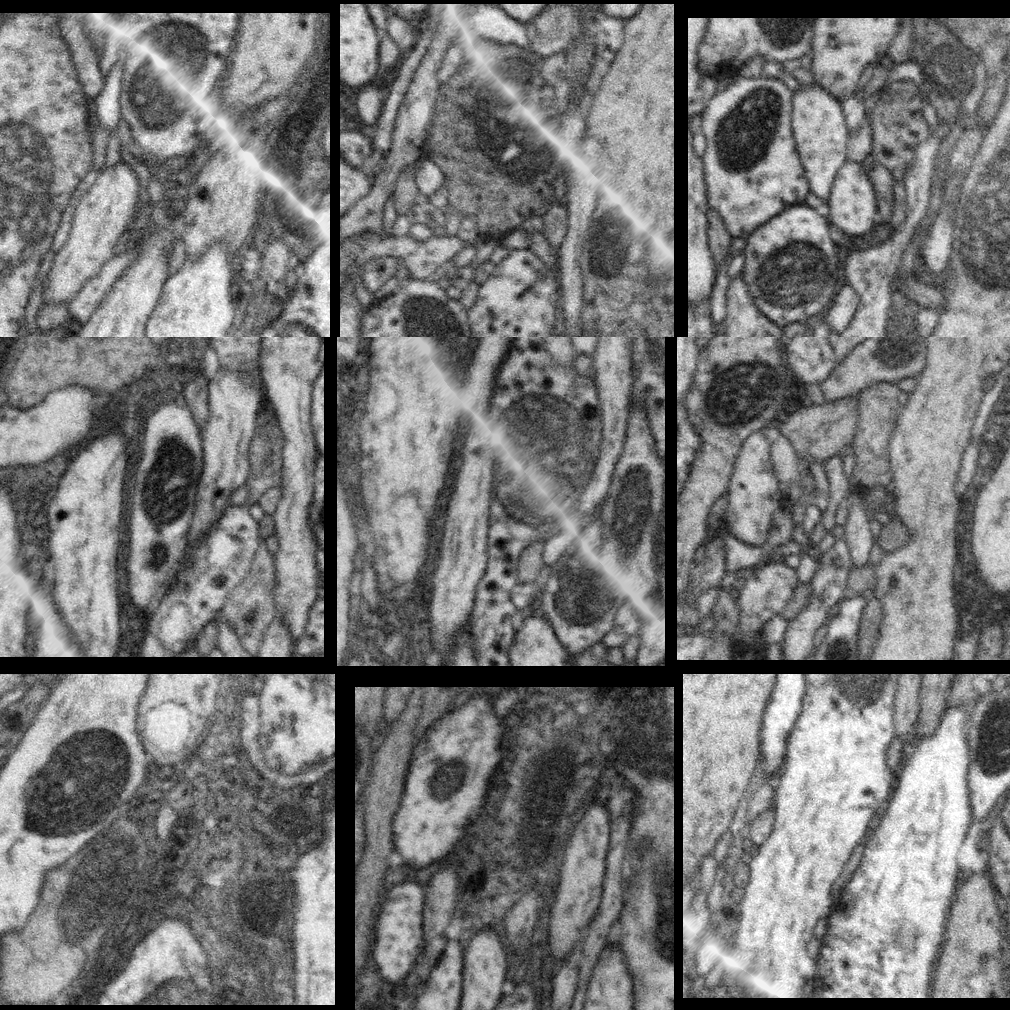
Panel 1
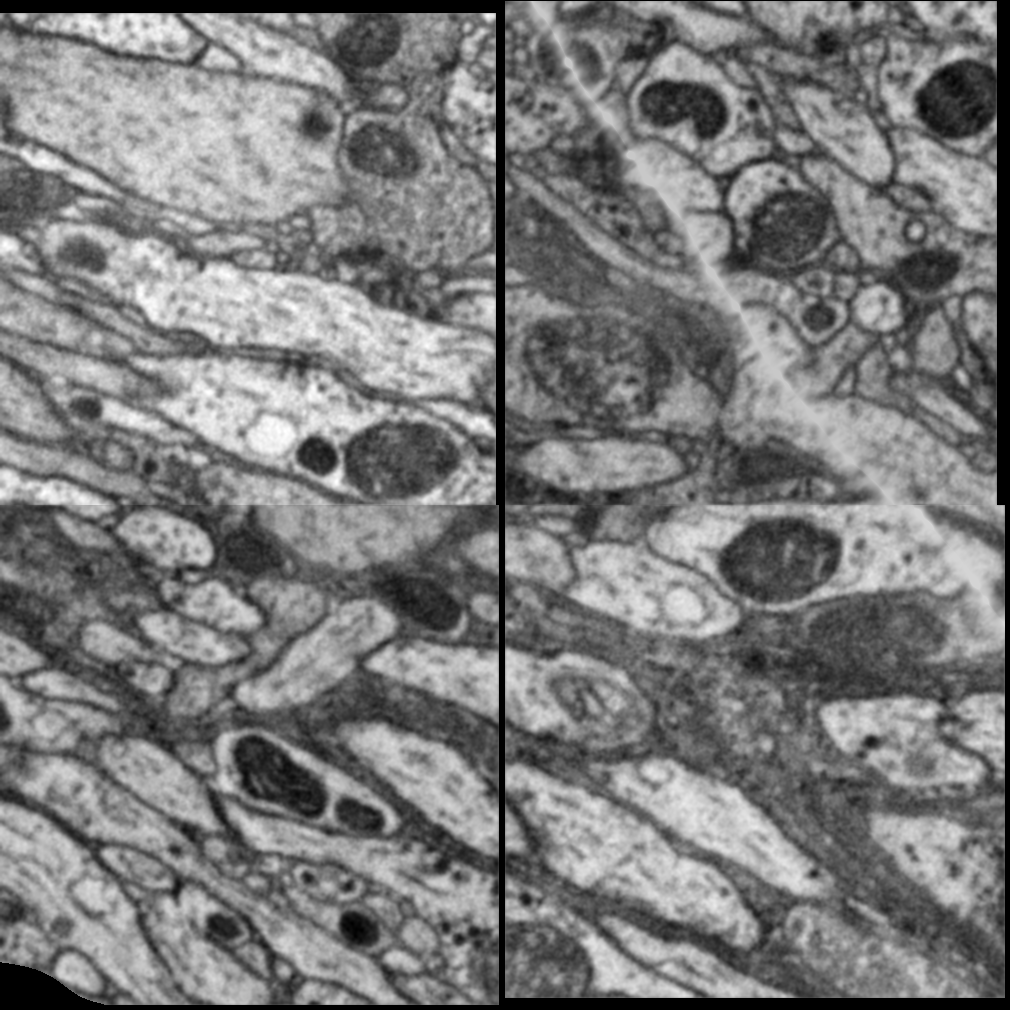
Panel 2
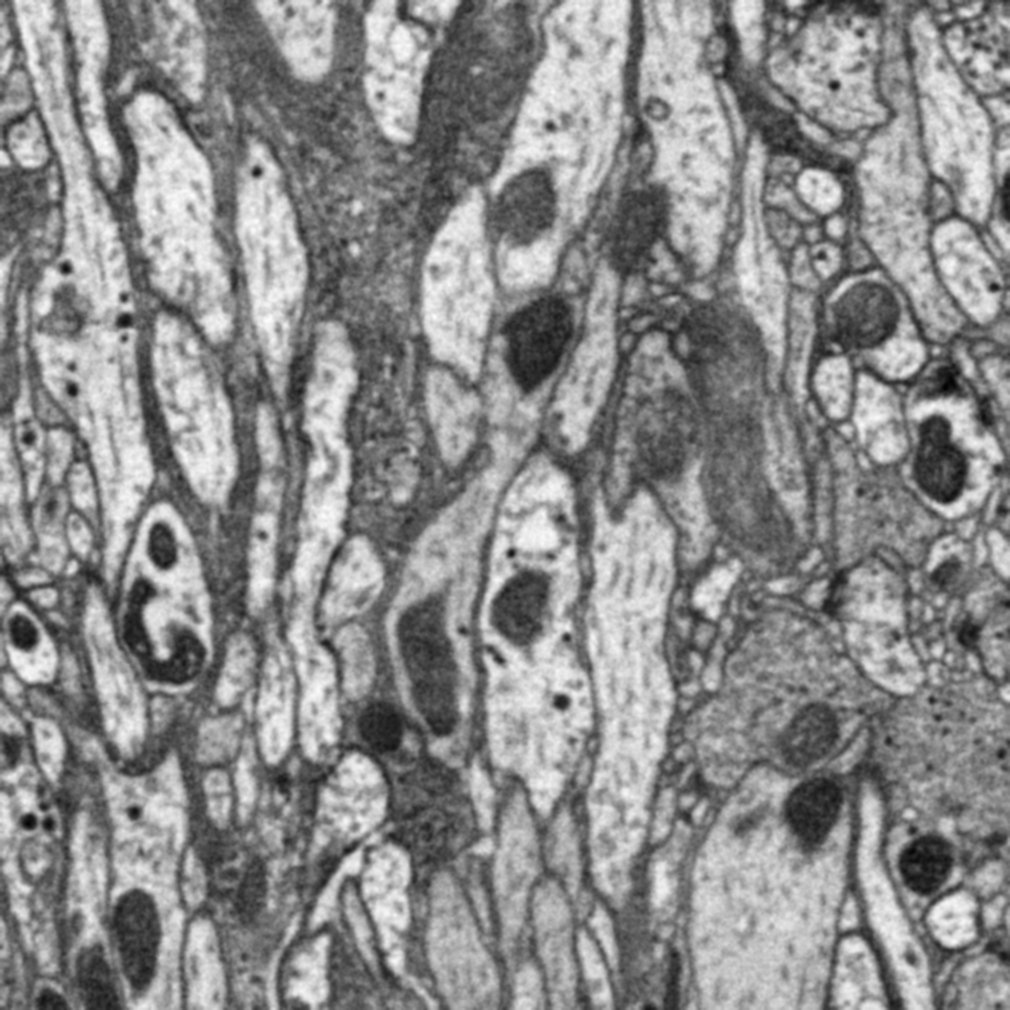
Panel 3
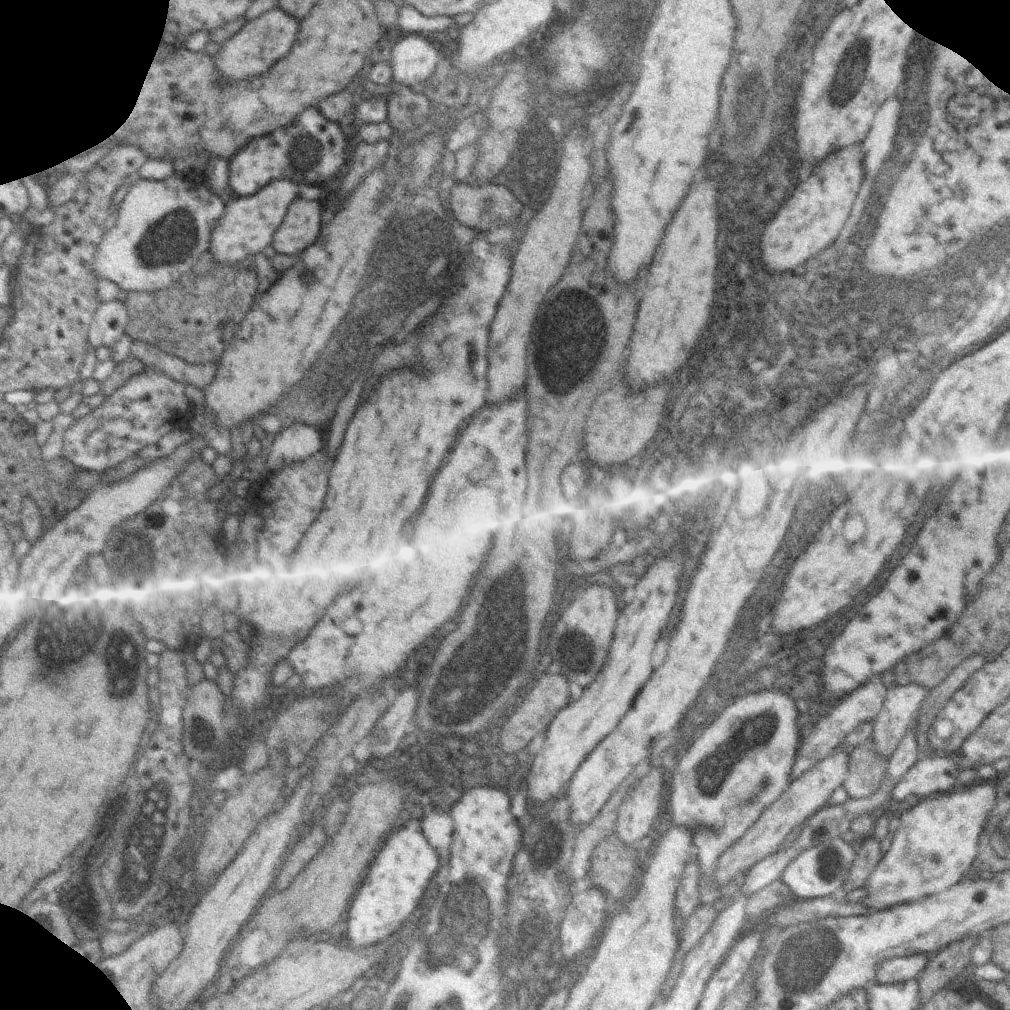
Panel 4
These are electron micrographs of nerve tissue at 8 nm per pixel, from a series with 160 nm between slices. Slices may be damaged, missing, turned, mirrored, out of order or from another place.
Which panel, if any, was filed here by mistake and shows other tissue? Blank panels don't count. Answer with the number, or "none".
none

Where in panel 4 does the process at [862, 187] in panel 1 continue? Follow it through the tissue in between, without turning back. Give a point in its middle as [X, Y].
[298, 229]

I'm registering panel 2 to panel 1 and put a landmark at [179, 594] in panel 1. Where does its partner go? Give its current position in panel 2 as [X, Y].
[384, 859]

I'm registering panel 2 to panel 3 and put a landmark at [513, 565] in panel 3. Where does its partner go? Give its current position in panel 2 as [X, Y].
[435, 484]

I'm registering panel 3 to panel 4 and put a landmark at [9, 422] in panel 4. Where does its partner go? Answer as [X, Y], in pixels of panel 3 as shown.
[977, 696]

